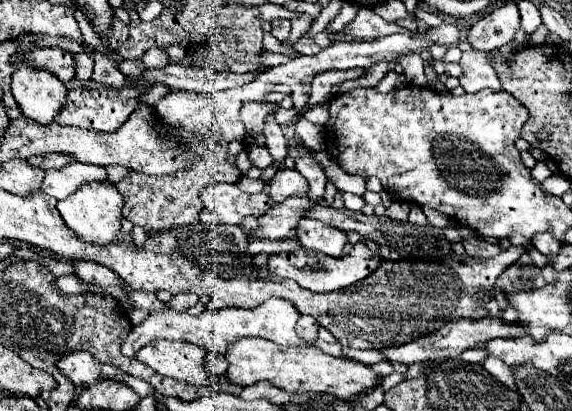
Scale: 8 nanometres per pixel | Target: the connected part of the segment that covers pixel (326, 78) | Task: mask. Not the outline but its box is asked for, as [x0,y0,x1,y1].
[303,68,365,111]

